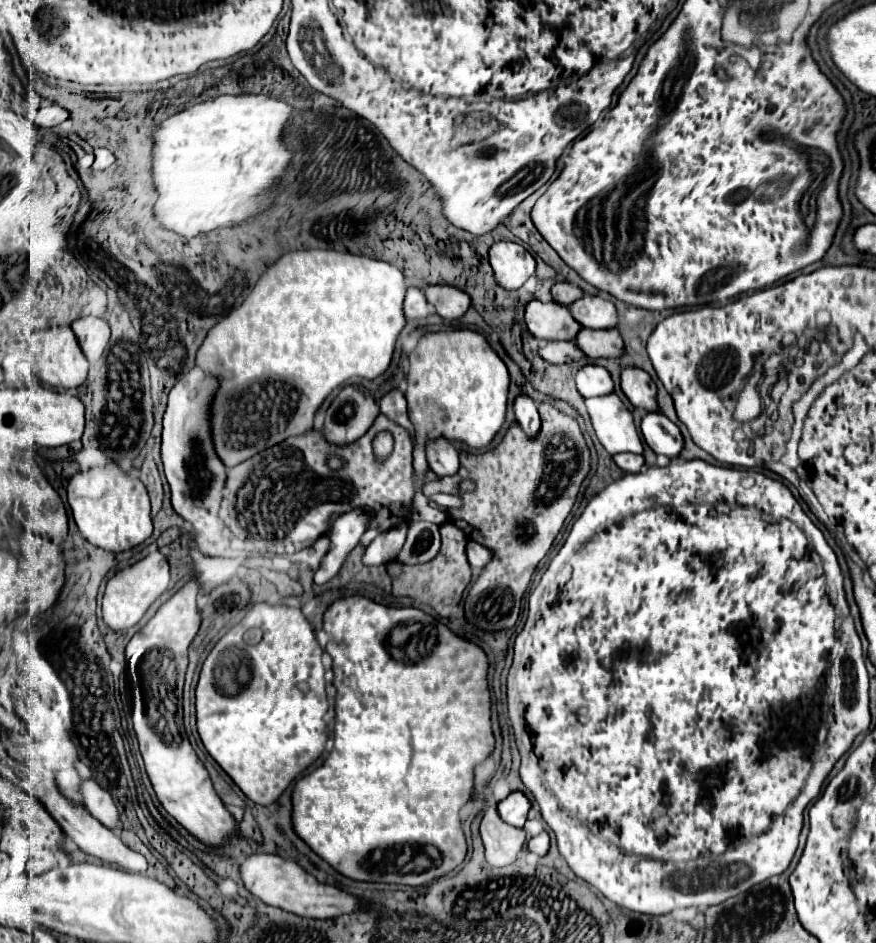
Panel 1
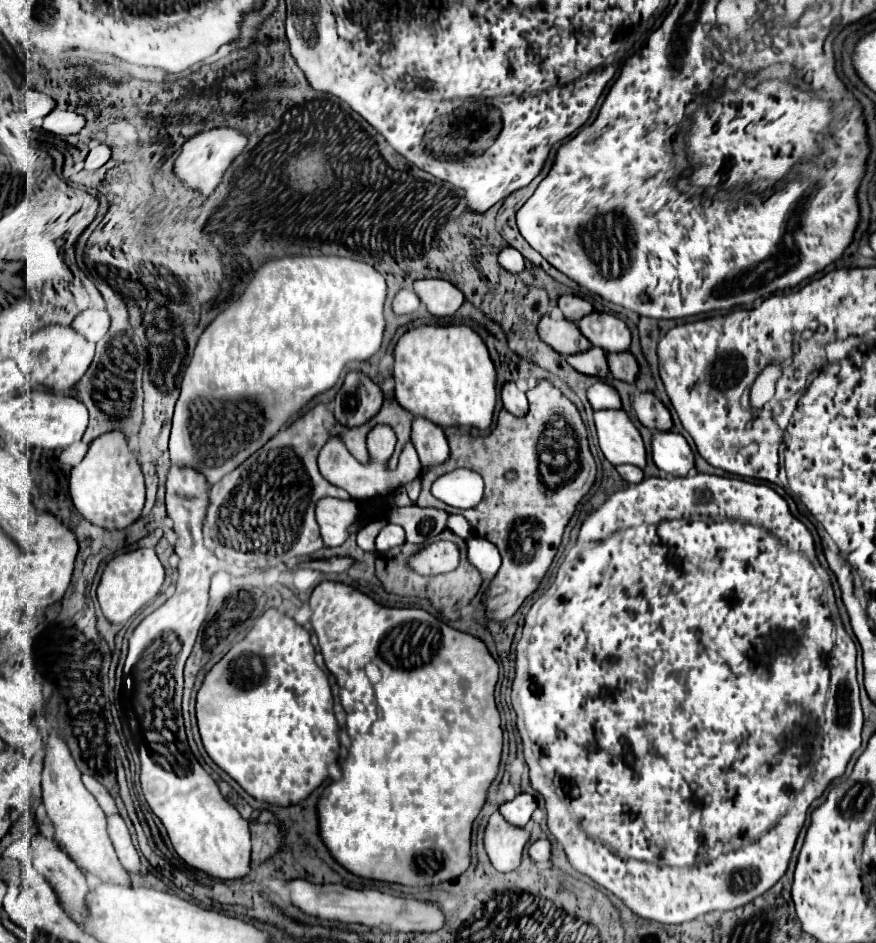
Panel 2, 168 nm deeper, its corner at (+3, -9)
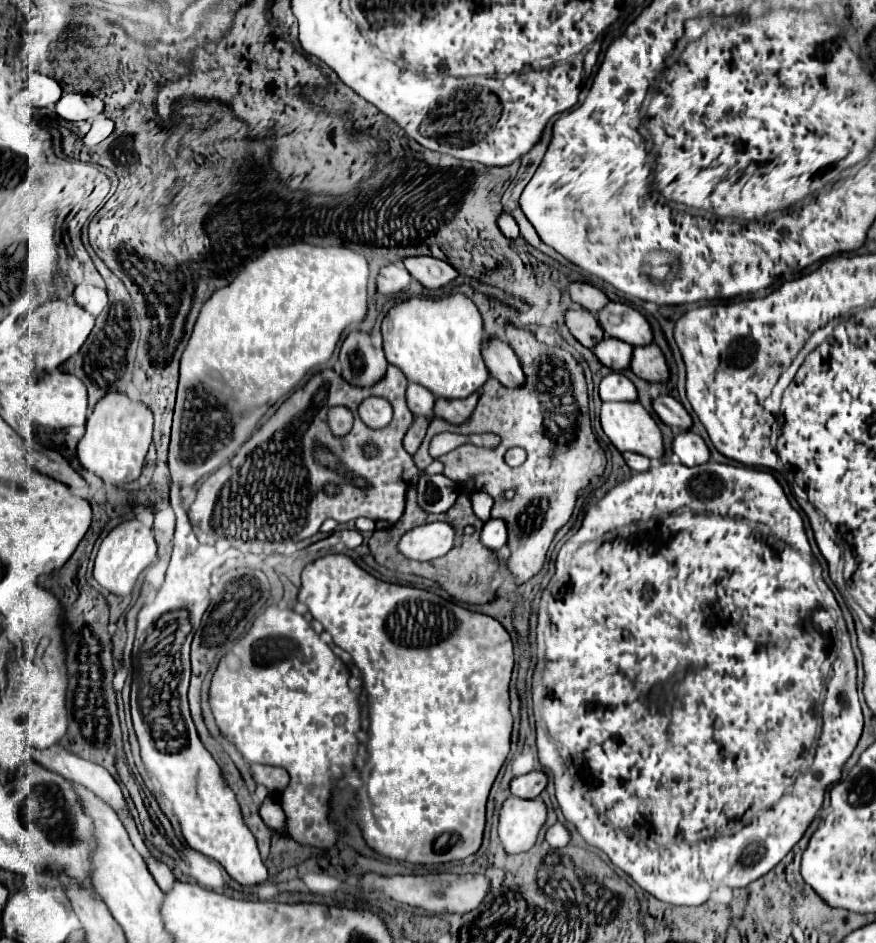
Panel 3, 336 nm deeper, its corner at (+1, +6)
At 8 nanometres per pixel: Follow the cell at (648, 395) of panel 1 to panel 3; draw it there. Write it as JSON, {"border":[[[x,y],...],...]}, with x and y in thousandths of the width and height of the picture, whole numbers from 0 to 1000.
{"border":[[[753,419],[751,423],[747,423],[747,436],[765,453],[772,453],[779,457],[785,457],[790,453],[788,438],[779,432],[779,427],[767,423],[765,419]]]}

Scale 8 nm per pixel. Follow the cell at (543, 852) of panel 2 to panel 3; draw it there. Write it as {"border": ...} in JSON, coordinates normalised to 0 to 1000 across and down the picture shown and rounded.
{"border":[[[635,873],[626,879],[623,892],[628,894],[628,898],[646,898],[651,894],[651,883],[642,873]]]}

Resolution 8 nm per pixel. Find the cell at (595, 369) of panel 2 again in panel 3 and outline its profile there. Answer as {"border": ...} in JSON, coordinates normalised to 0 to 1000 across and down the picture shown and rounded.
{"border":[[[692,357],[689,362],[685,362],[676,372],[680,374],[680,379],[685,381],[687,387],[701,391],[701,393],[712,393],[719,389],[719,381],[721,381],[721,366]]]}

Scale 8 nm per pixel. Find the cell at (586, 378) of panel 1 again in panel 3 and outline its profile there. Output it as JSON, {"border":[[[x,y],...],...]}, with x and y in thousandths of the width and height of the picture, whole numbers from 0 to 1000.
{"border":[[[696,396],[685,406],[687,425],[728,425],[728,415],[724,406],[710,396]]]}

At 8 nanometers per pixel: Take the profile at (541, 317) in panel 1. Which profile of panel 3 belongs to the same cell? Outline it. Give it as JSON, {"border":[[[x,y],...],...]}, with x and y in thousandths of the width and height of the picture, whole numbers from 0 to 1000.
{"border":[[[651,328],[646,332],[646,345],[653,351],[653,355],[671,370],[676,370],[680,364],[689,359],[689,351],[685,343],[669,328]]]}

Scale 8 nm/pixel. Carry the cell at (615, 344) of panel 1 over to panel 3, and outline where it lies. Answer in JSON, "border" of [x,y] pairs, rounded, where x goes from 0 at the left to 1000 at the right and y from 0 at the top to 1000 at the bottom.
{"border":[[[737,366],[737,368],[724,368],[724,379],[719,385],[719,391],[724,398],[740,406],[760,406],[765,402],[765,391],[760,385],[758,374],[751,366]]]}

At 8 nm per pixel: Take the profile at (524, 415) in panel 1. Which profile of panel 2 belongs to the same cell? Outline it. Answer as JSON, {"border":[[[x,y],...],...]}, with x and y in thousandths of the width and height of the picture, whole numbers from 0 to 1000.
{"border":[[[587,405],[575,407],[575,411],[573,411],[573,426],[575,426],[575,433],[580,437],[584,437],[587,441],[596,443],[596,441],[603,439],[600,418],[596,414],[591,414],[591,409]]]}

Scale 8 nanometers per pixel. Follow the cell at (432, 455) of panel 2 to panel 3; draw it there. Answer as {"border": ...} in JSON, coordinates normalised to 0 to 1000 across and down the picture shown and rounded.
{"border":[[[466,406],[463,425],[466,425],[466,432],[473,440],[493,442],[493,432],[495,432],[498,421],[486,410],[482,410],[477,406]]]}

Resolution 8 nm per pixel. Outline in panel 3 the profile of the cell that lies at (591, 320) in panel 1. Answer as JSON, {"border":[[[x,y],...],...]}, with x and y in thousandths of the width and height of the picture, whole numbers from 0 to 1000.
{"border":[[[694,321],[692,328],[687,328],[680,336],[694,357],[715,362],[721,368],[742,366],[747,359],[744,347],[737,340],[737,336],[719,323]]]}

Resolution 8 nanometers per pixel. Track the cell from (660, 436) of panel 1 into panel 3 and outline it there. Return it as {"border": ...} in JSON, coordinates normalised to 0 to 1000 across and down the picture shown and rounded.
{"border":[[[781,457],[781,459],[772,461],[769,470],[767,470],[767,478],[776,485],[776,489],[783,495],[801,493],[811,487],[811,476],[806,474],[804,466],[790,457]]]}

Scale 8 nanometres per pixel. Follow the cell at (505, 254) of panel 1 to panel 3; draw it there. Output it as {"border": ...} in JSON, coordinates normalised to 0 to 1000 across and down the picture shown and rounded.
{"border":[[[571,226],[571,230],[568,230],[568,241],[571,241],[571,245],[573,245],[578,251],[582,251],[582,253],[589,253],[589,251],[594,249],[587,230],[580,228],[580,226]]]}

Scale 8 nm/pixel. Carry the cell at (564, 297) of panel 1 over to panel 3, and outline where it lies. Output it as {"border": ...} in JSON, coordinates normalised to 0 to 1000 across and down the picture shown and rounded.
{"border":[[[653,300],[651,315],[655,321],[671,328],[674,332],[683,332],[683,328],[689,328],[694,321],[694,315],[685,306],[680,306],[671,300]]]}

